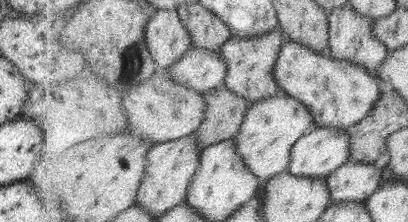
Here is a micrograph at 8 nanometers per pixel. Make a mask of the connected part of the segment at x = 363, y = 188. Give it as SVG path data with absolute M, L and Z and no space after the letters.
M349 161L327 176L333 203L364 202L383 184L382 163Z

